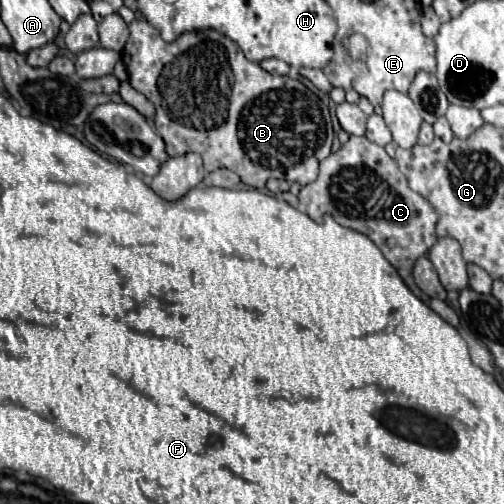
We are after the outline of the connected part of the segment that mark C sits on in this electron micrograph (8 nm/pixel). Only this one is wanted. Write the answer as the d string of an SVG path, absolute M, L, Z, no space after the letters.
M350 136L346 144L320 162L318 178L300 190L298 200L316 222L322 220L324 214L330 214L338 224L366 234L398 270L406 286L428 302L428 296L414 284L412 268L438 240L434 230L438 214L424 196L408 186L408 178L382 146L370 142L366 136Z

